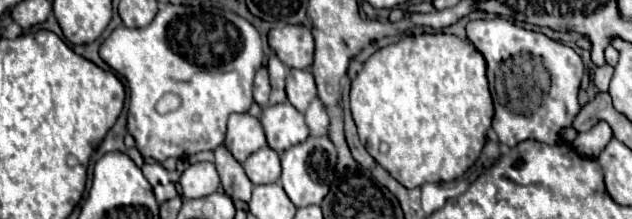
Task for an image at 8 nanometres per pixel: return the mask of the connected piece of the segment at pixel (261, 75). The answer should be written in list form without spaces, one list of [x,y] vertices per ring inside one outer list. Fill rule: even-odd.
[[[261,67],[255,75],[255,81],[253,81],[253,97],[255,101],[265,107],[267,101],[269,101],[269,73],[265,67]]]

